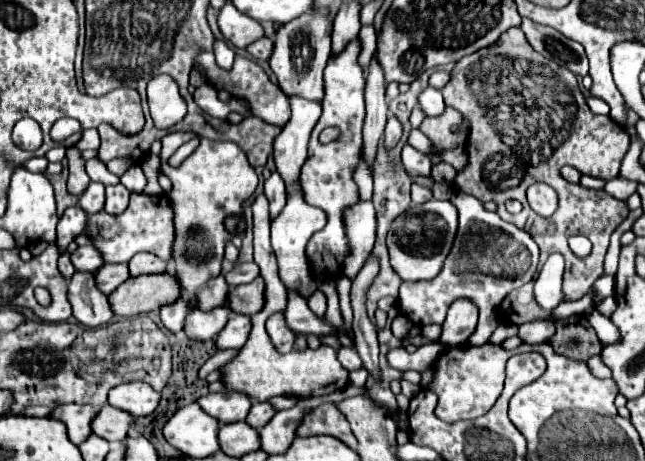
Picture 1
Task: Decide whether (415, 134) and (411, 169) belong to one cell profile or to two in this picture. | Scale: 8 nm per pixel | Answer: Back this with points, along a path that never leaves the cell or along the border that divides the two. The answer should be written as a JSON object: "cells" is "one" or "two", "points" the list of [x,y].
{"cells":"two","points":[[407,142],[410,145],[412,145],[412,147],[415,147],[416,149],[419,149],[420,151],[423,151],[424,153],[431,155]]}

